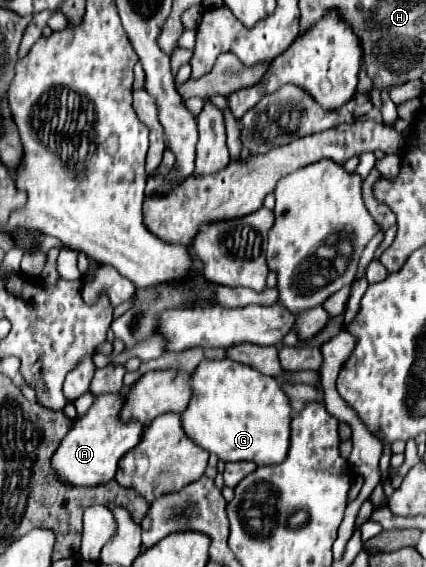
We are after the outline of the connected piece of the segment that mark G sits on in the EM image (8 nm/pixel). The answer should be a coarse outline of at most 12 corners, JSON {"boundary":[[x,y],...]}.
{"boundary":[[228,357],[190,375],[182,427],[220,461],[286,459],[274,377]]}

